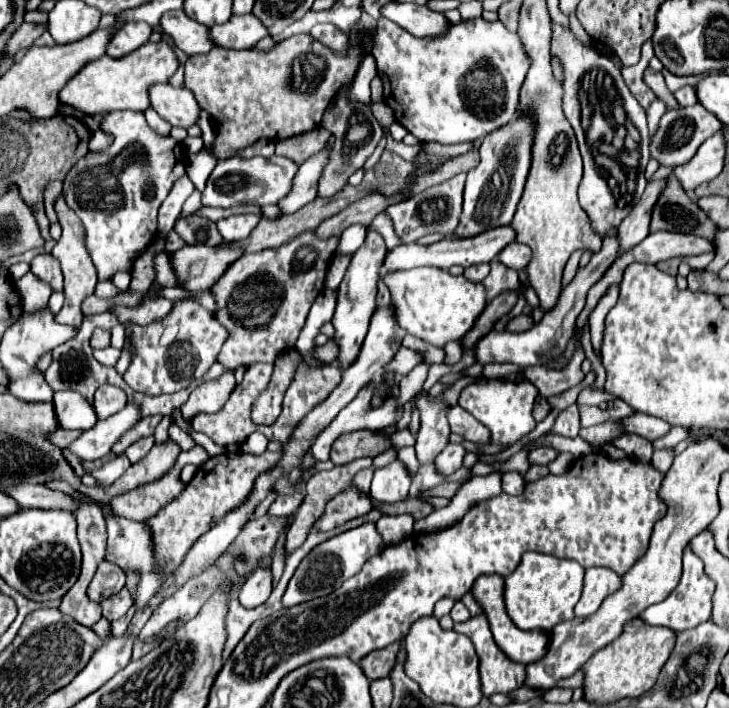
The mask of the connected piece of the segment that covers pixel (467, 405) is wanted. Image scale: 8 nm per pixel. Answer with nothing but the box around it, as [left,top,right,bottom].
[458,379,538,447]

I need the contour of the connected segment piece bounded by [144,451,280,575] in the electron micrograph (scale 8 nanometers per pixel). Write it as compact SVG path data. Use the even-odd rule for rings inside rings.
M234 451L210 457L204 465L198 467L194 479L184 487L184 491L174 501L170 501L154 517L144 521L144 525L154 535L154 551L166 575L170 575L182 563L184 555L192 547L194 539L198 539L198 535L204 535L218 519L222 519L222 515L226 515L226 511L232 511L234 507L246 501L254 485L254 479L264 471L272 469L278 457L280 453L270 451L264 451L262 455L248 455L242 451Z

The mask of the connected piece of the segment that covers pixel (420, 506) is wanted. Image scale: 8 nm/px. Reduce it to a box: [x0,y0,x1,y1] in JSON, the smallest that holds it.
[374,499,434,519]

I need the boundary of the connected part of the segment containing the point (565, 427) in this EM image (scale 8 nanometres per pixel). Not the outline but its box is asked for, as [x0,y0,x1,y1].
[550,405,580,437]

